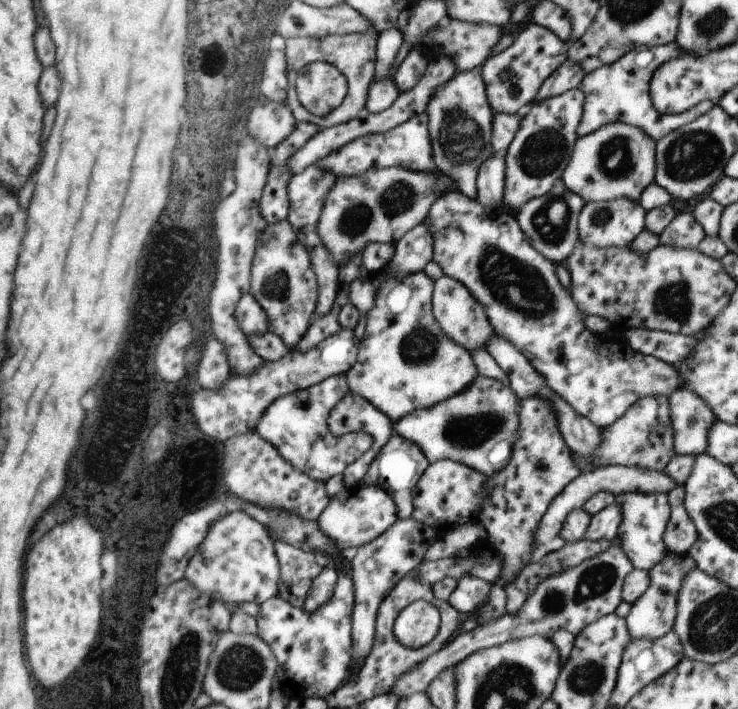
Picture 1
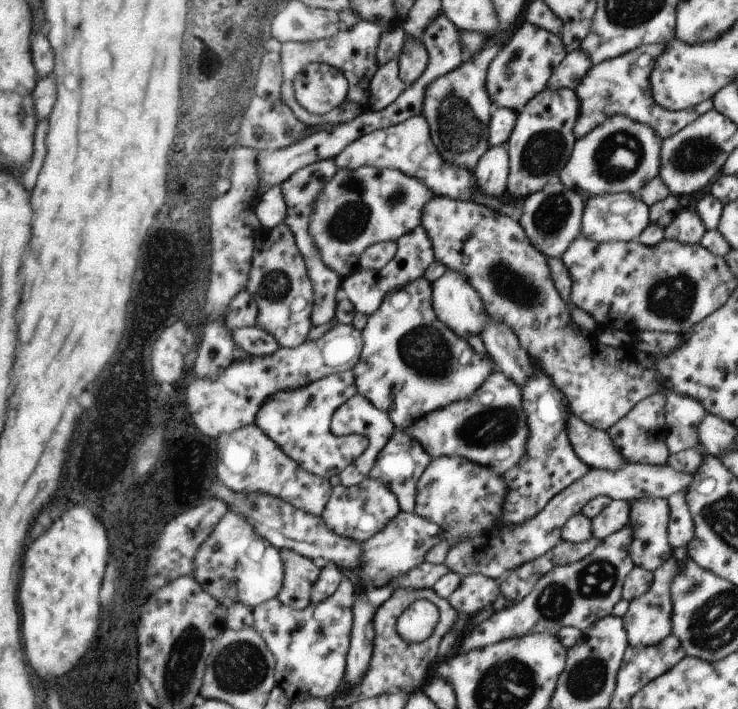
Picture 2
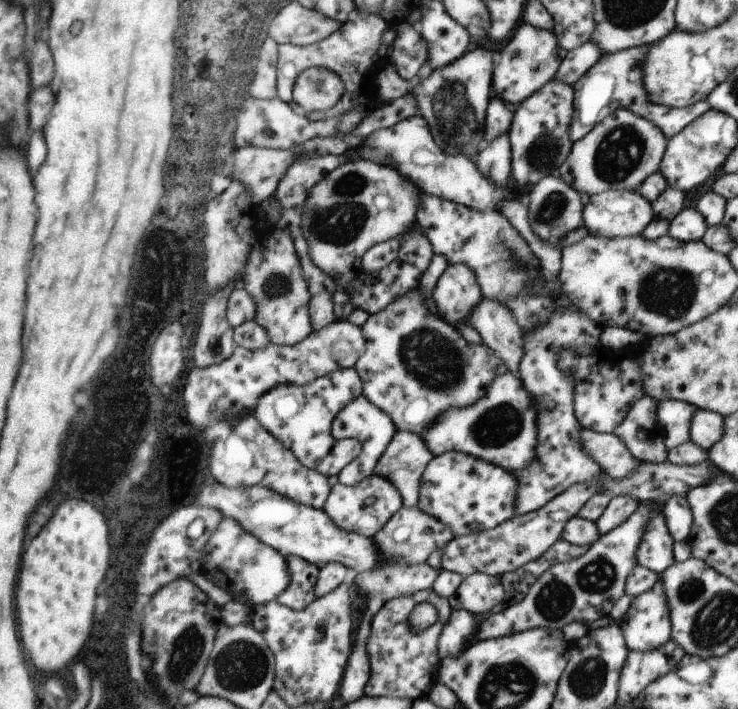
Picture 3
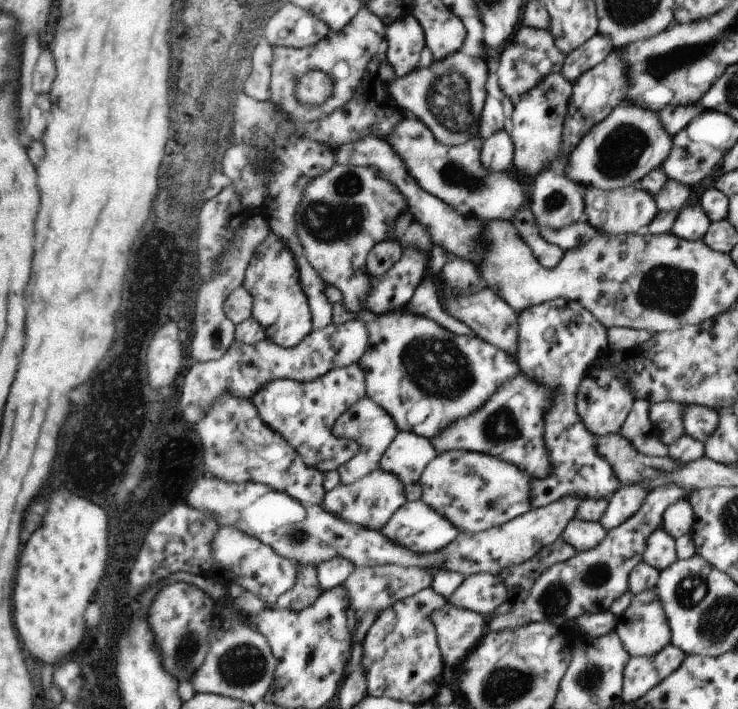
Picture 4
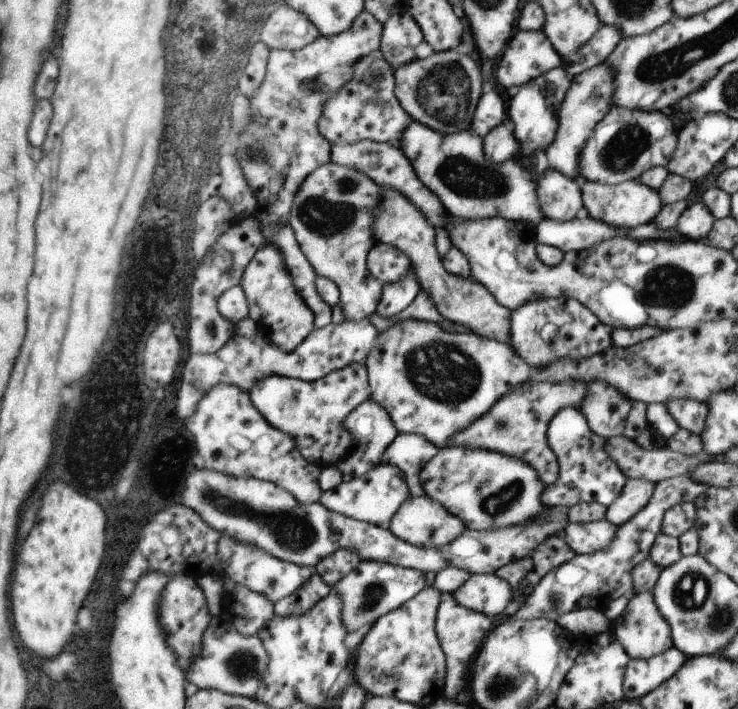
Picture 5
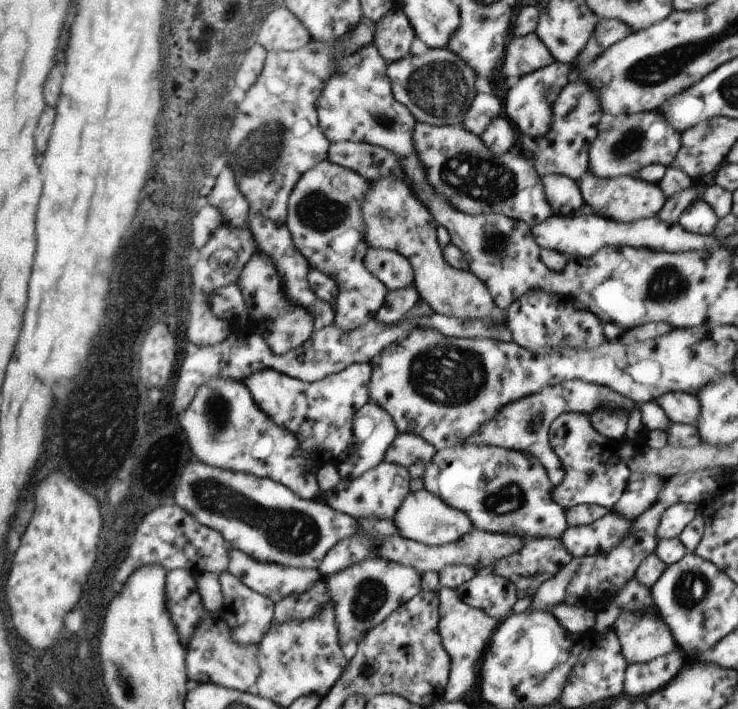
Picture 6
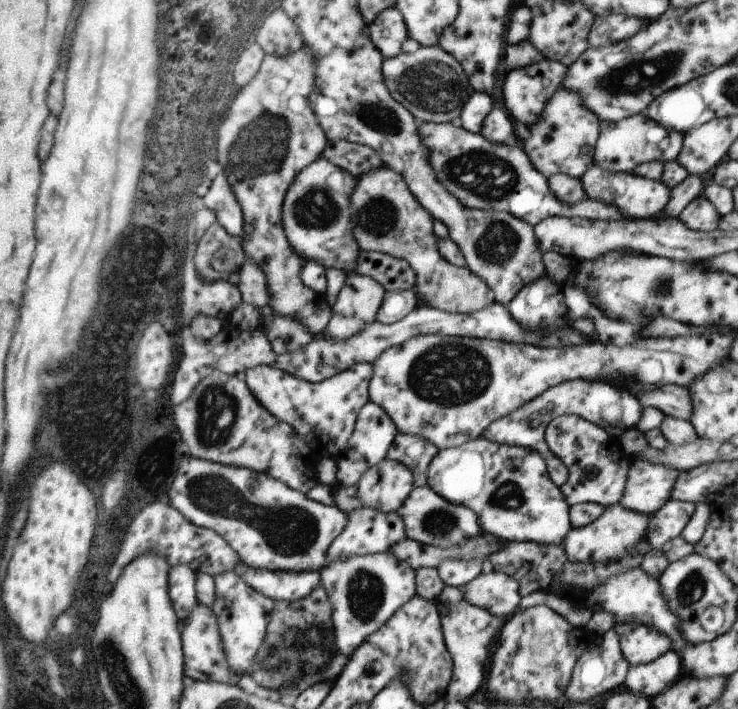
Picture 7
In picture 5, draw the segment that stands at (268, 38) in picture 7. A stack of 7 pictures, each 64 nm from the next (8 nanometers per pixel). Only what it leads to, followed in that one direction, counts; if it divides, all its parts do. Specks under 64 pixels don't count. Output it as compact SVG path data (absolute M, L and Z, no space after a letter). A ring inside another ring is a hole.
M279 6L273 10L273 16L265 20L261 26L261 44L265 44L267 50L287 50L297 52L305 48L309 42L317 40L313 26L305 22L305 18L299 12L293 12L287 6Z

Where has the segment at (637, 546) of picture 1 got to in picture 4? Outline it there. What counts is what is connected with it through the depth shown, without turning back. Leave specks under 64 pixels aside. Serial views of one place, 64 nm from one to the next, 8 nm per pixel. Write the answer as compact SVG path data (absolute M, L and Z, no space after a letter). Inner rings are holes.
M657 528L647 542L645 554L643 554L643 562L657 568L657 570L665 570L671 564L675 564L677 558L677 542L673 536L669 536L663 528Z

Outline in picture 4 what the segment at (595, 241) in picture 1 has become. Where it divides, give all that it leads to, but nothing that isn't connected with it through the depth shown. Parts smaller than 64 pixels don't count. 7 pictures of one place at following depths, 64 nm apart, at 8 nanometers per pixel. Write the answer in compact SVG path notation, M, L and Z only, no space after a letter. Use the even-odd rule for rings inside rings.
M637 184L619 188L619 190L599 190L599 188L583 188L583 204L585 204L585 216L591 226L597 224L597 230L601 234L639 234L643 232L651 220L659 214L657 200L647 190L639 188Z

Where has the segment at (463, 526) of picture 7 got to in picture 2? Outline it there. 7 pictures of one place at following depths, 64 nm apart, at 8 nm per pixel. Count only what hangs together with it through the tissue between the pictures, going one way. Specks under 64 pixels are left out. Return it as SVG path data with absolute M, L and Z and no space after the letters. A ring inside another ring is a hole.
M397 512L397 516L381 530L377 532L371 540L363 542L363 550L365 550L365 568L359 570L359 578L361 578L361 588L363 594L359 598L355 598L355 606L353 606L353 626L351 626L351 640L349 640L349 652L347 652L347 664L345 664L345 676L341 682L341 688L351 692L355 688L361 686L363 676L367 672L369 660L371 660L371 650L373 650L373 638L375 638L375 630L373 630L373 616L375 610L369 606L367 602L367 592L369 588L383 588L387 582L391 582L393 578L409 572L411 568L419 566L425 562L425 554L429 550L433 550L433 546L437 546L439 542L449 540L449 536L441 530L439 524L415 514L415 512Z

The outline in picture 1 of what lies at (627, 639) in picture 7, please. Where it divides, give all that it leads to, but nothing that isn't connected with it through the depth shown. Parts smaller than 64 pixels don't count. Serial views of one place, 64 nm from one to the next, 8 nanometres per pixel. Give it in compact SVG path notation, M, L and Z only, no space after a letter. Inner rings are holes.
M667 554L665 560L661 560L661 564L657 564L655 568L649 570L649 578L651 584L647 588L647 592L631 604L629 614L625 616L627 622L627 630L629 636L633 640L659 640L661 636L667 636L673 626L675 626L675 618L677 618L677 602L679 602L679 588L681 588L681 580L685 578L685 574L689 570L695 568L695 562L689 554L685 556L677 556L677 554Z

